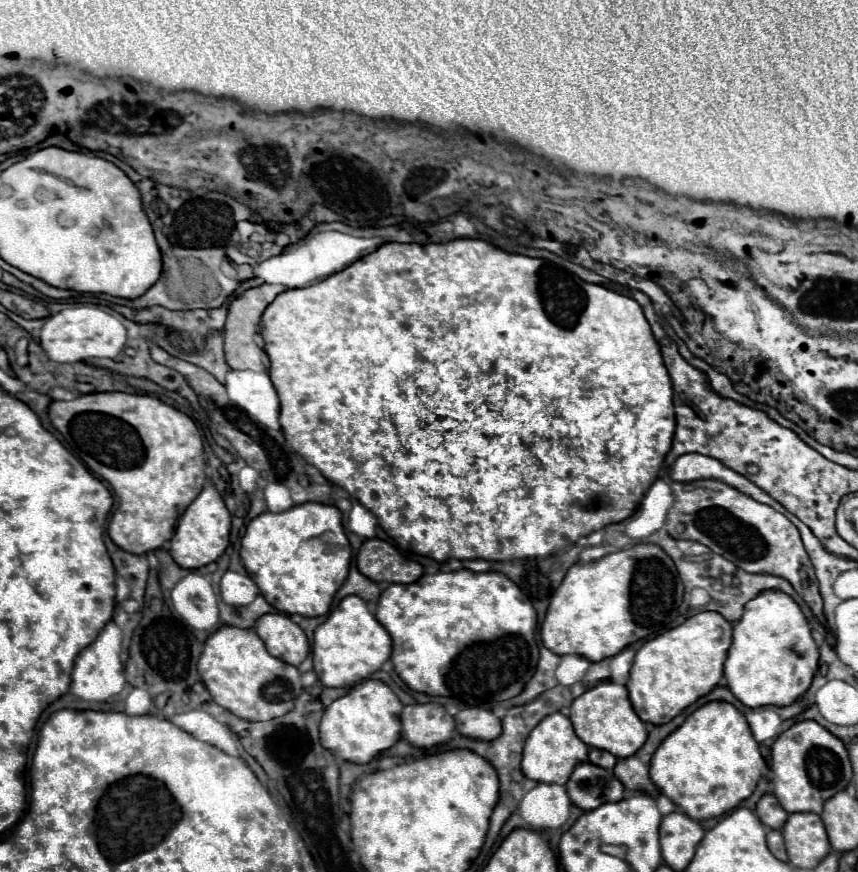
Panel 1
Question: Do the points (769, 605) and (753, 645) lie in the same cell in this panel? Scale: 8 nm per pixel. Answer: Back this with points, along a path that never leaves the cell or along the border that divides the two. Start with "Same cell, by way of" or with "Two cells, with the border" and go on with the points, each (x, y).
Same cell, by way of (754, 628)

